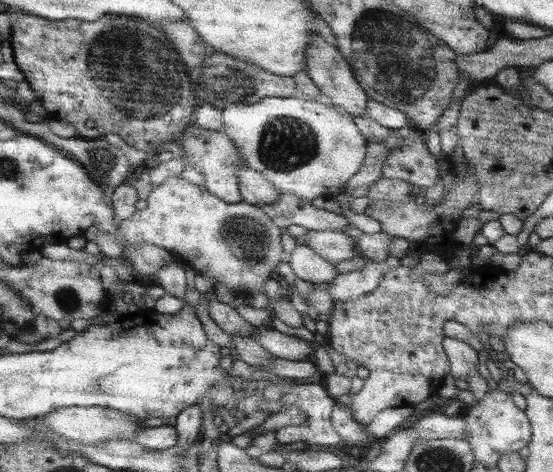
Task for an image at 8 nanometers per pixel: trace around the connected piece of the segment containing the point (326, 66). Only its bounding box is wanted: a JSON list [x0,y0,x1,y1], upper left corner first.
[304,35,370,117]

